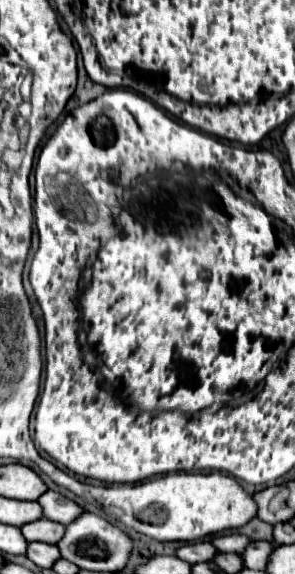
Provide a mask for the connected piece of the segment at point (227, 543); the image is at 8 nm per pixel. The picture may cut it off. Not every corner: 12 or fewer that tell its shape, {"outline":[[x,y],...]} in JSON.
{"outline":[[240,534],[214,536],[210,544],[218,552],[238,552],[246,542]]}

